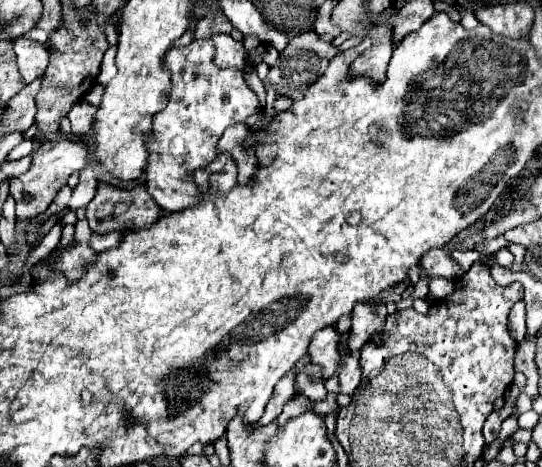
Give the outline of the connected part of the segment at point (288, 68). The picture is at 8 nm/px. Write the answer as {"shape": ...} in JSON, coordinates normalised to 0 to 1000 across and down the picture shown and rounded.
{"shape":[[[579,66],[557,71],[557,75],[542,79],[542,84],[535,84],[531,101],[517,113],[513,131],[498,143],[494,169],[509,182],[517,203],[528,203],[535,212],[557,212],[565,191],[601,152],[605,131],[624,113],[627,113],[627,105],[616,101],[609,88],[598,88],[587,71],[579,71]]]}

